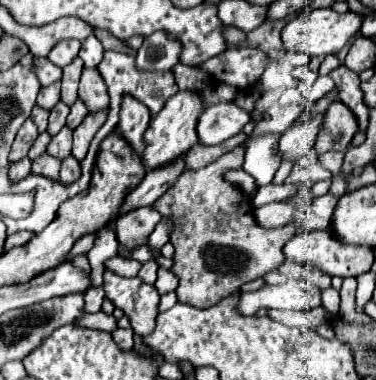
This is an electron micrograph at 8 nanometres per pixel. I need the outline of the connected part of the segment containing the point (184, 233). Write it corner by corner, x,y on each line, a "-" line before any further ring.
239,145
199,171
185,169
153,203
153,209
159,211
161,217
173,221
169,241
175,247
175,265
171,271
179,277
177,297
181,303
197,309
213,307
221,299
233,295
233,291
239,291
243,283
277,271
285,261
283,245
297,233
295,221
275,229
261,227
255,221
249,197
223,177
229,169
239,169
243,165
243,155
245,145

